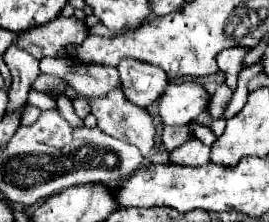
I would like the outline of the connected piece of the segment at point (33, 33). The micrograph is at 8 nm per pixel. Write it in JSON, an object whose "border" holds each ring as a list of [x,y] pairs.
{"border":[[[76,16],[54,18],[46,26],[36,26],[18,36],[18,46],[42,60],[46,56],[62,58],[68,54],[68,46],[78,46],[88,36],[88,26]]]}

